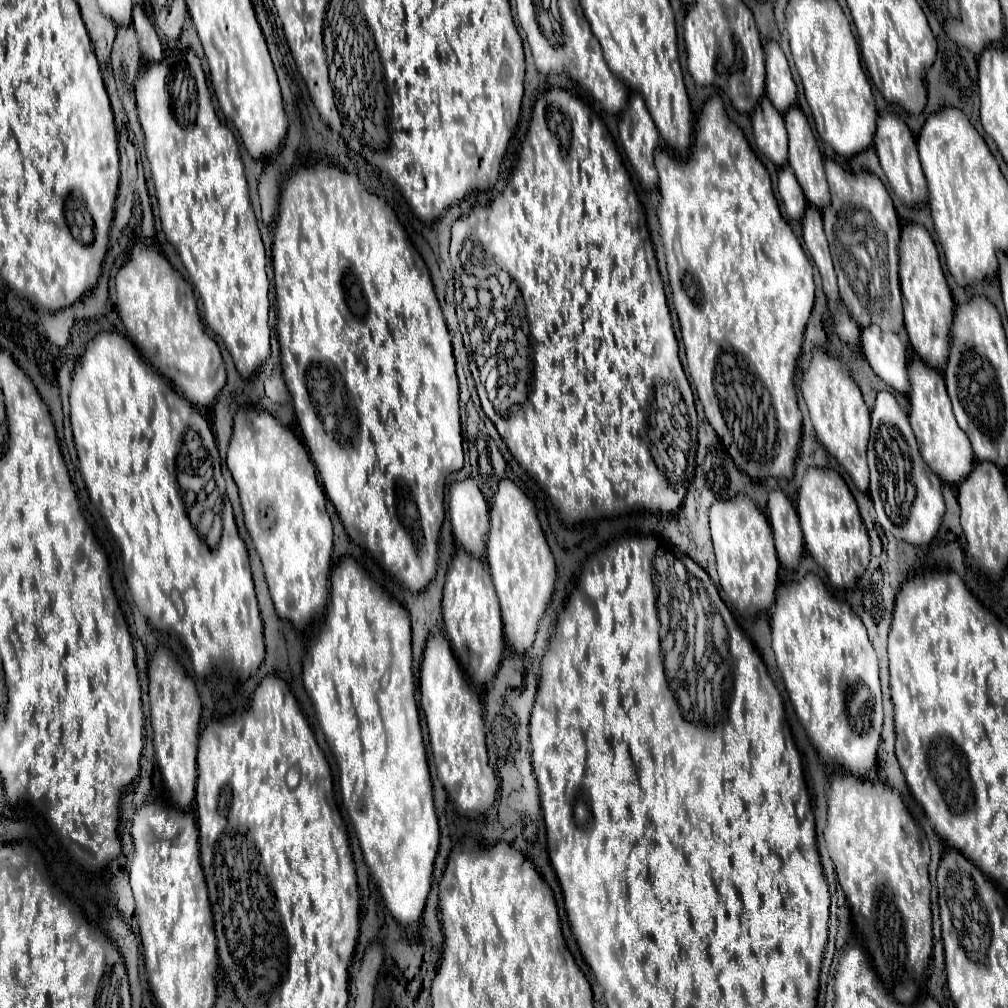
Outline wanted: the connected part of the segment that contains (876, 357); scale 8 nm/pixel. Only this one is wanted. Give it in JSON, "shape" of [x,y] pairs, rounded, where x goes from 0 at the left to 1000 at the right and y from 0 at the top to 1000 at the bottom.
{"shape":[[[865,321],[855,327],[855,349],[873,377],[889,389],[901,391],[901,345],[895,339],[877,339],[875,327]]]}

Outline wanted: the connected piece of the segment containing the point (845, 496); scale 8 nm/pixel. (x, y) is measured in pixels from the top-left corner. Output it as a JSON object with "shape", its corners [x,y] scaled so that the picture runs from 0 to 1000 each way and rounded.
{"shape":[[[804,464],[796,476],[790,506],[798,528],[798,540],[804,552],[821,569],[827,583],[843,585],[857,569],[863,556],[863,538],[847,492],[843,490],[835,472],[821,464]]]}

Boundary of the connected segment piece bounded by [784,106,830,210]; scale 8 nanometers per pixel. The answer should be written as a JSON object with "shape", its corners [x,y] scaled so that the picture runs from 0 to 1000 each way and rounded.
{"shape":[[[786,105],[778,113],[778,121],[784,137],[782,163],[786,165],[802,202],[815,208],[821,204],[823,190],[821,190],[821,181],[817,173],[817,161],[810,145],[806,127],[792,105]]]}

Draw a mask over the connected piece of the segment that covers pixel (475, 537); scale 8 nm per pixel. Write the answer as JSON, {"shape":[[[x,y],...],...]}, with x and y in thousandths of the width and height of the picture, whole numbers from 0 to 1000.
{"shape":[[[468,474],[446,482],[444,508],[452,538],[472,554],[482,552],[482,532],[486,526],[484,500]]]}

